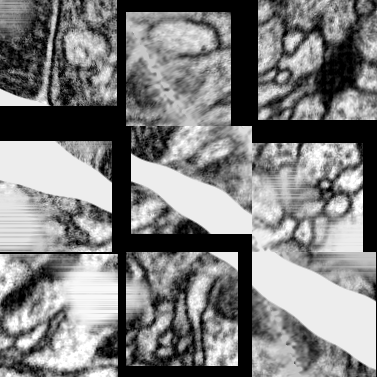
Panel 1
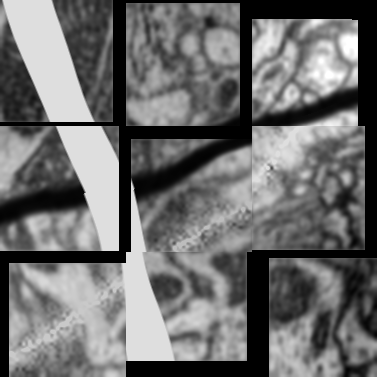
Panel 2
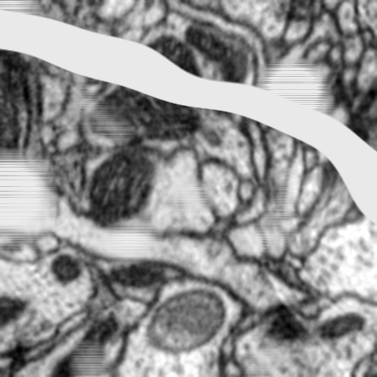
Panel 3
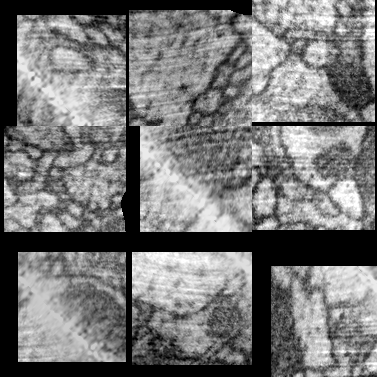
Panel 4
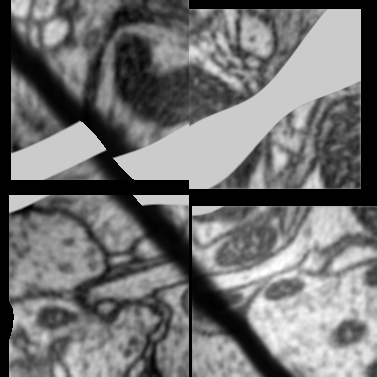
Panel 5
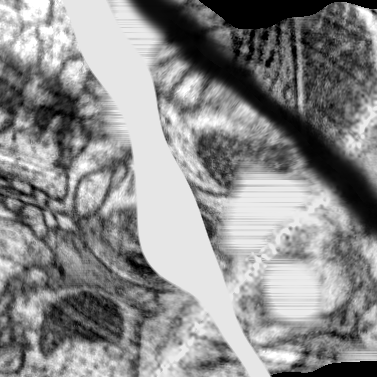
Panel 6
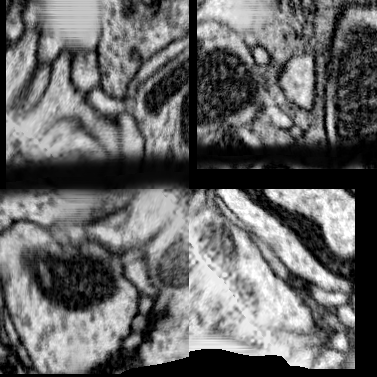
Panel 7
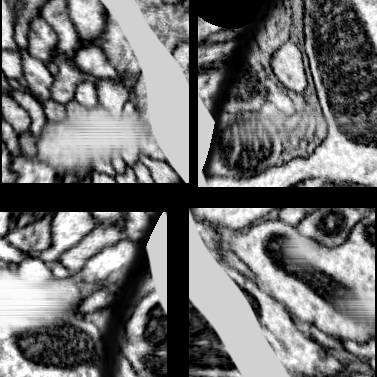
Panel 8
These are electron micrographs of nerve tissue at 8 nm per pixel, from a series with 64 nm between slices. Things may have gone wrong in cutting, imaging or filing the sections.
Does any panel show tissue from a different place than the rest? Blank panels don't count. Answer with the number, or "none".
4

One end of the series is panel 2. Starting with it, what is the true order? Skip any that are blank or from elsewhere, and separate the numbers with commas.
2, 6, 1, 8, 7, 3, 5

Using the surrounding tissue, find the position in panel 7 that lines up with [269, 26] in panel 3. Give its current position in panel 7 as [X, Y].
[119, 81]

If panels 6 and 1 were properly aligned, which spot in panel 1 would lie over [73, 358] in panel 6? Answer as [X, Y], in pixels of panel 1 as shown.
[268, 354]

